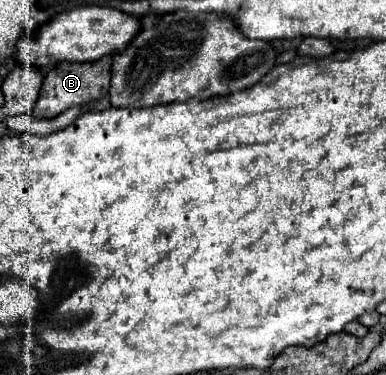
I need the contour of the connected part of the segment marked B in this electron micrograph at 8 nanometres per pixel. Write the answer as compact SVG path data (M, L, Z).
M102 57L94 63L58 63L44 79L40 99L32 109L32 115L38 119L52 119L74 105L82 105L108 95L108 77L110 77L112 57Z

